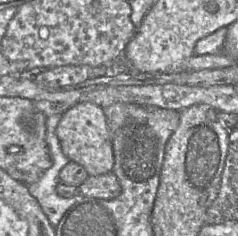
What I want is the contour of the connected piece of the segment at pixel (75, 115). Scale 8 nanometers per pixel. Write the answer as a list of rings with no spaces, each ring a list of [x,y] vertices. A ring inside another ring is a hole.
[[[91,102],[77,103],[62,115],[56,129],[56,135],[64,155],[70,161],[83,166],[89,176],[98,176],[112,172],[114,166],[112,134],[101,107]]]

